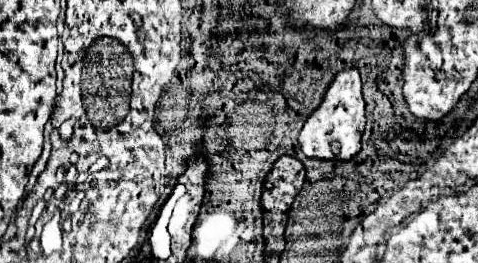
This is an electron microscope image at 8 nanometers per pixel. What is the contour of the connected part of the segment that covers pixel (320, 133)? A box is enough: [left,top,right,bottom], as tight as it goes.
[300,68,364,160]

